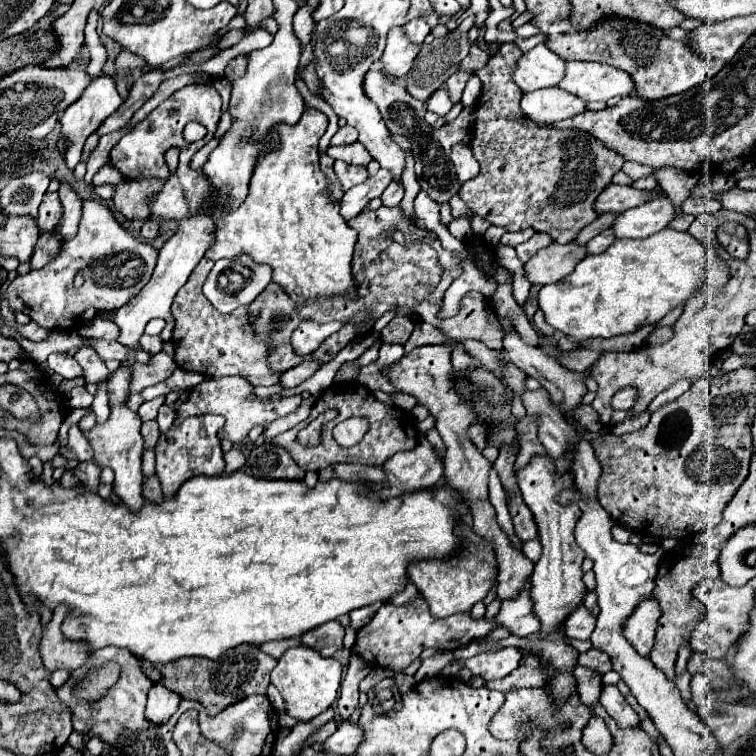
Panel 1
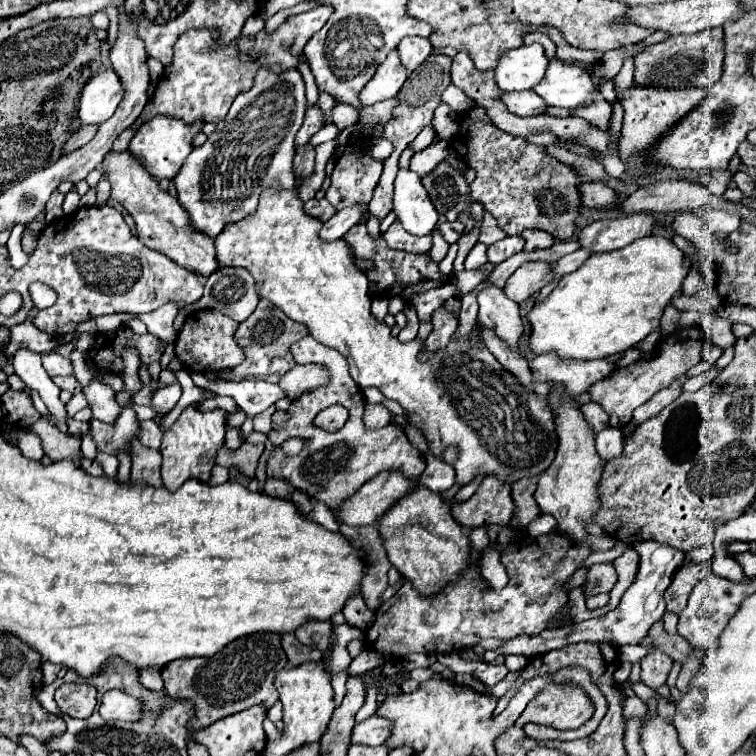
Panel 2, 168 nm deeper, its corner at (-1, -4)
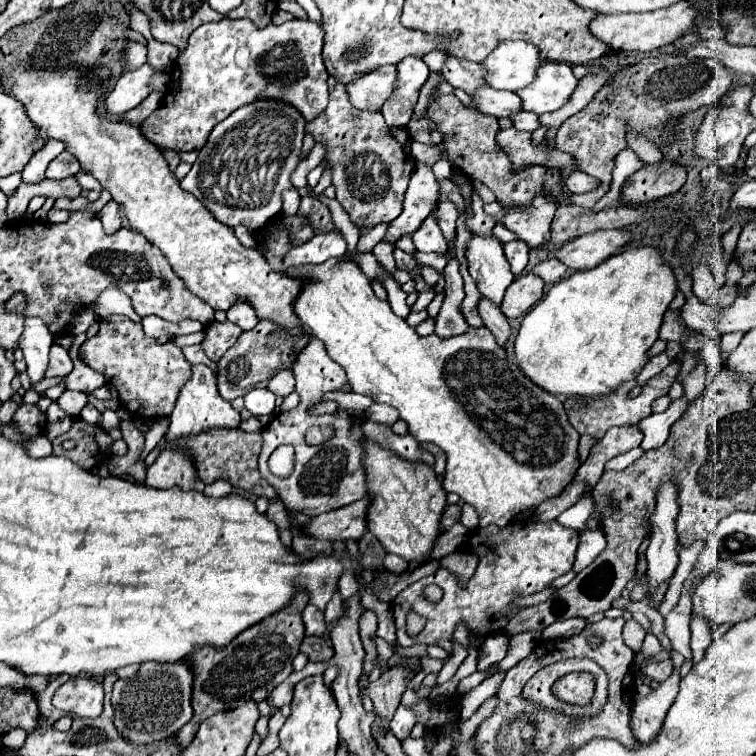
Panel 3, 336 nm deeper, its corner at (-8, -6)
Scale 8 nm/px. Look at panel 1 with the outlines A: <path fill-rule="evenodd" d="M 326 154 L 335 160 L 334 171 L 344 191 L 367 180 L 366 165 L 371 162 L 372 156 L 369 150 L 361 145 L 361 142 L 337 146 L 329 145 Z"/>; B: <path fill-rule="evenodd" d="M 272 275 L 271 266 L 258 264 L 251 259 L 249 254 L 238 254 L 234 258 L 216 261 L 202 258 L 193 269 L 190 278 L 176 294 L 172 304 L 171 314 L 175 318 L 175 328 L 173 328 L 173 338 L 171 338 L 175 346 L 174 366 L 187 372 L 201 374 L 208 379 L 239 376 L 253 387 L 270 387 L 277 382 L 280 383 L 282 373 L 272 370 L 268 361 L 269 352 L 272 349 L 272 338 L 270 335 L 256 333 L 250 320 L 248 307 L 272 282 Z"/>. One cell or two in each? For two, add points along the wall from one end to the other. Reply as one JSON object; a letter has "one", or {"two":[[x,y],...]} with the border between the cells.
{"A":{"two":[[335,161],[341,159],[349,163],[365,165]]},"B":{"two":[[215,261],[202,285],[203,295],[222,313],[228,313],[240,305],[247,306]]}}

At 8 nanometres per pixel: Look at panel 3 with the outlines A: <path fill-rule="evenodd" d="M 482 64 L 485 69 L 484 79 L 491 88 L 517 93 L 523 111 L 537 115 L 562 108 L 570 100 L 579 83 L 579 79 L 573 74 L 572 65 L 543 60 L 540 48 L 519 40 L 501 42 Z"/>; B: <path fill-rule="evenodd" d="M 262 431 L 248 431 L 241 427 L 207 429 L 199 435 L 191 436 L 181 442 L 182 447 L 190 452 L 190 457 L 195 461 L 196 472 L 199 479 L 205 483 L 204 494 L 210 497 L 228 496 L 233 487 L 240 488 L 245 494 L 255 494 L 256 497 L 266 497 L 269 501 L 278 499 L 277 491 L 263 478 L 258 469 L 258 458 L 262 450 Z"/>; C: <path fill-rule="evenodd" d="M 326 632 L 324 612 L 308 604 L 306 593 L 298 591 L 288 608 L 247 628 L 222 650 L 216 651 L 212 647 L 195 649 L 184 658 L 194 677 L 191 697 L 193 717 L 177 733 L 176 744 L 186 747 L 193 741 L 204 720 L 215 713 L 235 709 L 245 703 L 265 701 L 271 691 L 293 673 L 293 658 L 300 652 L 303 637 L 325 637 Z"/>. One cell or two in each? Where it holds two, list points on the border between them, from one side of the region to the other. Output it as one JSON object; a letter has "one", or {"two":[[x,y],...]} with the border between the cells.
{"A":{"two":[[543,60],[531,82],[525,87],[520,88],[517,92]]},"B":{"two":[[205,485],[220,478],[233,486]]},"C":{"two":[[307,603],[301,612],[302,624],[306,634]]}}

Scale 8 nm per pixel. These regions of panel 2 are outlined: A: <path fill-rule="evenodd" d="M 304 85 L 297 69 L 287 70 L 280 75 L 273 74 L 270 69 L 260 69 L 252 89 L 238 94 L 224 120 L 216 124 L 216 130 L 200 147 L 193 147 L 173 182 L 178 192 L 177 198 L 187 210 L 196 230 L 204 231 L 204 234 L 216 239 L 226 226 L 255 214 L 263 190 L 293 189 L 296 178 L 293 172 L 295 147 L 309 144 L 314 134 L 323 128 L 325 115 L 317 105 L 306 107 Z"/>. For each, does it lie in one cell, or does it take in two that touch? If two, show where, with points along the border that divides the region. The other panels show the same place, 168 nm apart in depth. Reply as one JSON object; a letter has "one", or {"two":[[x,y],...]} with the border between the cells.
{"A":{"two":[[307,108],[300,128],[294,136],[295,146]]}}

